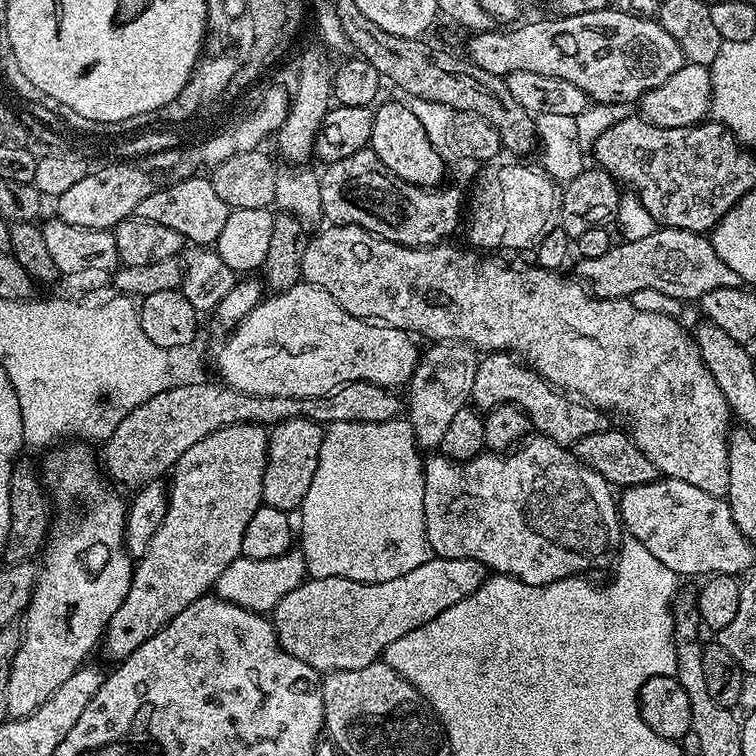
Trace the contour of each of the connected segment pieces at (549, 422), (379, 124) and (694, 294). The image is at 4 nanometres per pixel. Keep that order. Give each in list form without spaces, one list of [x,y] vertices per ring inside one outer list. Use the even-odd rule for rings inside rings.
[[[489,352],[479,357],[470,400],[480,410],[491,410],[499,404],[516,404],[528,415],[529,425],[539,435],[565,446],[573,446],[584,435],[607,429],[610,424],[609,417],[600,409],[552,387],[511,352]]]
[[[392,100],[389,104],[381,103],[372,113],[374,128],[372,130],[371,150],[376,157],[398,178],[414,186],[434,188],[445,183],[444,160],[441,149],[434,146],[427,137],[426,130],[418,122],[417,116],[407,103]]]
[[[662,226],[649,237],[619,243],[599,258],[581,259],[576,268],[575,275],[601,300],[631,298],[636,291],[658,290],[681,302],[699,302],[710,290],[741,287],[738,274],[726,266],[703,233]]]

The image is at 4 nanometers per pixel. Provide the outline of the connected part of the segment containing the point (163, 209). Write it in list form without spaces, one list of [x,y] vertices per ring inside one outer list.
[[[193,174],[177,179],[176,184],[169,188],[157,187],[156,191],[150,194],[150,198],[143,200],[135,215],[146,218],[146,222],[159,222],[161,226],[170,226],[170,230],[178,230],[182,238],[192,246],[215,245],[218,234],[226,227],[226,218],[229,214],[229,206],[218,198],[211,179],[203,175]]]

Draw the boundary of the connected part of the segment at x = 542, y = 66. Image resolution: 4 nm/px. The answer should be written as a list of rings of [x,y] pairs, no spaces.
[[[615,6],[573,16],[560,14],[555,18],[557,20],[532,20],[509,32],[493,30],[469,35],[466,59],[500,77],[508,76],[514,70],[534,70],[534,74],[566,78],[566,82],[574,82],[578,90],[585,92],[589,101],[609,106],[635,105],[641,96],[654,90],[654,86],[662,86],[662,82],[666,82],[666,78],[670,78],[670,74],[675,74],[686,62],[678,42],[670,38],[670,34],[666,34],[664,27],[655,19],[634,18],[630,14],[622,14]]]

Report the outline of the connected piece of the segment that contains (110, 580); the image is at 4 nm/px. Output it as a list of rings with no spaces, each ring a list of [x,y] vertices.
[[[68,442],[49,451],[42,464],[42,479],[50,493],[50,499],[59,509],[59,519],[42,552],[40,576],[32,592],[32,601],[23,613],[22,639],[18,654],[10,666],[10,686],[6,689],[6,706],[9,717],[34,714],[85,663],[88,651],[101,643],[110,618],[122,606],[126,594],[132,588],[134,557],[125,548],[124,527],[126,526],[128,504],[119,496],[121,493],[107,479],[102,478],[98,456],[91,452],[84,442]]]

